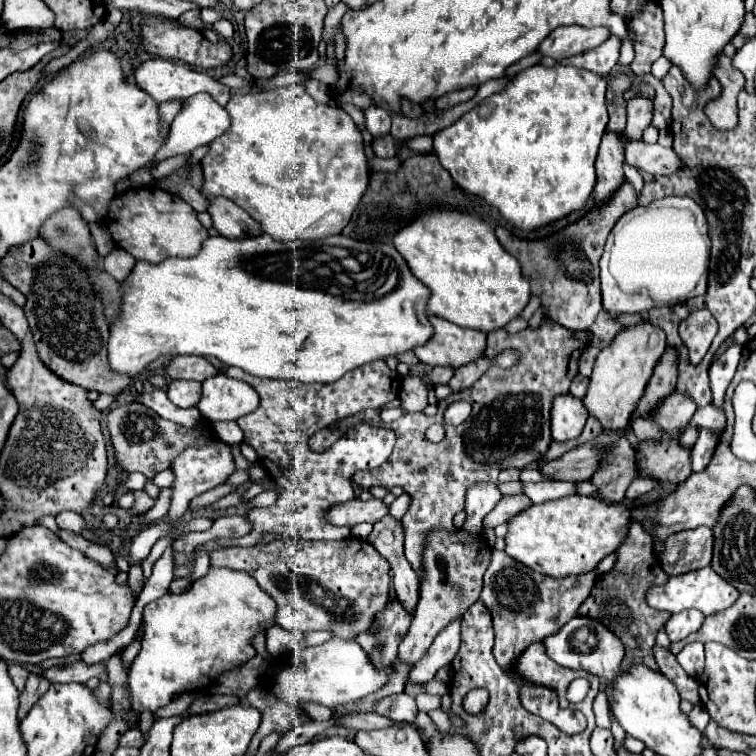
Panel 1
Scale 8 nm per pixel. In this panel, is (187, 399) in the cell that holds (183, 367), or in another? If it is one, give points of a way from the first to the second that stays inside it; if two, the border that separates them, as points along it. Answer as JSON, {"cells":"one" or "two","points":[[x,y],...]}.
{"cells":"two","points":[[169,380],[183,379],[202,383]]}

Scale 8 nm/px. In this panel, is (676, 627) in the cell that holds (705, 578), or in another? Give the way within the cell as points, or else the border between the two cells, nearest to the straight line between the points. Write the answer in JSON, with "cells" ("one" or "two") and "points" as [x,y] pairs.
{"cells":"two","points":[[671,614],[678,614],[679,612],[688,609],[697,609],[705,615]]}

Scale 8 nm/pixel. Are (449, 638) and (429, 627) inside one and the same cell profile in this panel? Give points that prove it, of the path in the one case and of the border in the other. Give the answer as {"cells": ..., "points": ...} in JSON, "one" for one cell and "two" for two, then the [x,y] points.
{"cells":"two","points":[[410,669],[413,669],[414,665],[427,654],[427,650],[435,641],[437,634],[444,630],[447,624],[450,624],[455,618],[462,617]]}

